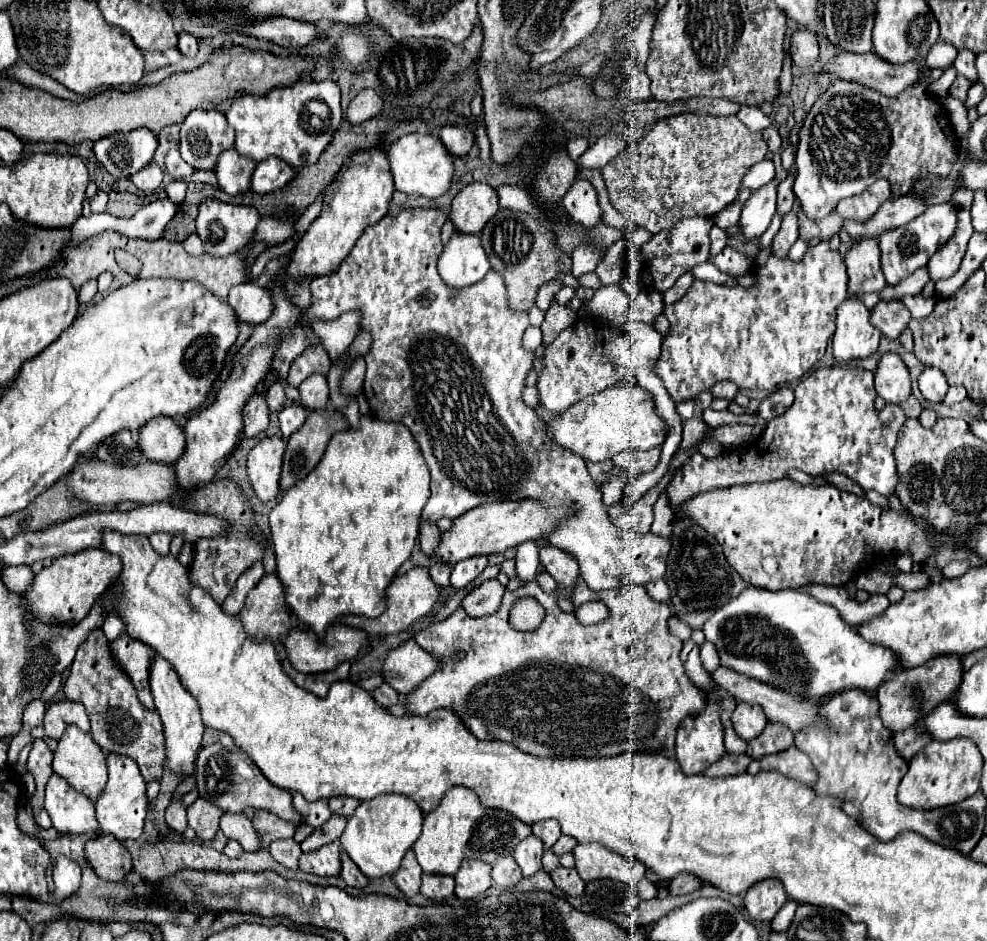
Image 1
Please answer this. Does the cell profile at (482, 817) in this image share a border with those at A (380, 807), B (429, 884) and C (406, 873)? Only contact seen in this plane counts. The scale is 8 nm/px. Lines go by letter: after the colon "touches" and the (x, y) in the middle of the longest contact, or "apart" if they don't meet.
A: touches (420, 833)
B: touches (439, 874)
C: touches (417, 860)

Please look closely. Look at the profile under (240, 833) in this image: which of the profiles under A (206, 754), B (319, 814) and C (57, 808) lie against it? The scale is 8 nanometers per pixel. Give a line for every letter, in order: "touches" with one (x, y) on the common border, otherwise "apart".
A: touches (234, 812)
B: apart
C: apart

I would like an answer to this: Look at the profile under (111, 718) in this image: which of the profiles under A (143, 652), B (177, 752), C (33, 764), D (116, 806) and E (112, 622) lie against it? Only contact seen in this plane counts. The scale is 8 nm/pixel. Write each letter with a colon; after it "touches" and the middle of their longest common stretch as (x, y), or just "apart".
A: touches (129, 679)
B: touches (163, 735)
C: apart
D: touches (134, 760)
E: touches (104, 635)

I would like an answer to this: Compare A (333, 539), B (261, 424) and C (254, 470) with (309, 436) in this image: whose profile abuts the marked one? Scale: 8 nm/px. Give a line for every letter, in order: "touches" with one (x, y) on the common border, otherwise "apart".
A: touches (318, 461)
B: apart
C: touches (281, 466)

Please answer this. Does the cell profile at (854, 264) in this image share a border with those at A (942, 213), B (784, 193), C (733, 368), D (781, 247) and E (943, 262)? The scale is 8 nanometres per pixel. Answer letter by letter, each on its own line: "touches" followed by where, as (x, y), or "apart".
A: touches (880, 262)
B: apart
C: touches (847, 277)
D: apart
E: apart

